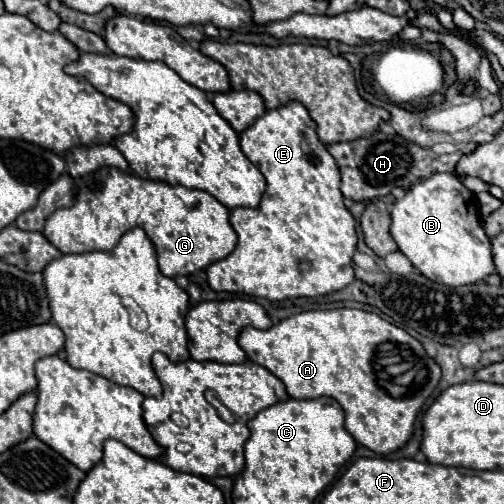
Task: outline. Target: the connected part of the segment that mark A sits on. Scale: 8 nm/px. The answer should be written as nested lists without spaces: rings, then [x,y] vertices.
[[[355,308],[309,310],[285,318],[269,330],[245,328],[239,336],[239,346],[247,352],[249,360],[273,372],[285,384],[291,398],[335,398],[345,410],[345,428],[349,434],[375,454],[391,454],[411,440],[417,414],[441,380],[439,364],[427,356],[419,340],[381,316]]]

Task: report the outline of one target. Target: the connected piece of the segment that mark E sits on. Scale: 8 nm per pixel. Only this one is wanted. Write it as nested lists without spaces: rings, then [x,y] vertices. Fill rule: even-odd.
[[[299,102],[267,110],[253,126],[241,134],[241,150],[253,164],[261,164],[261,174],[267,180],[267,190],[259,208],[231,210],[231,224],[239,236],[237,248],[225,258],[207,268],[209,286],[215,292],[243,292],[267,300],[315,298],[337,292],[355,280],[353,254],[357,250],[355,218],[343,204],[339,190],[341,176],[327,146],[317,138],[317,126],[307,108]]]

